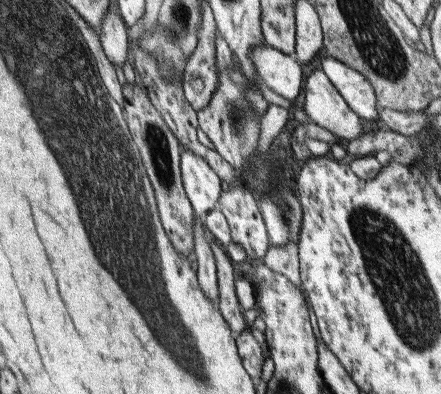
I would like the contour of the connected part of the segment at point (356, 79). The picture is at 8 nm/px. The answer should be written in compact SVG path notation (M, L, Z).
M324 58L320 70L330 78L330 82L334 84L334 88L338 90L338 94L344 98L352 112L370 122L380 118L374 88L360 72L334 58Z

